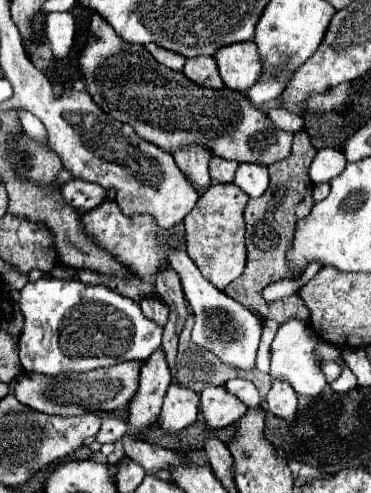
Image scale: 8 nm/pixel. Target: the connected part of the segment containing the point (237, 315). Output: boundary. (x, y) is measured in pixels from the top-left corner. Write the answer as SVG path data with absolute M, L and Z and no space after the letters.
M167 251L169 253L169 263L171 267L179 273L185 297L193 309L195 315L195 327L193 327L193 343L199 347L211 349L221 357L223 361L229 361L229 365L235 365L243 371L255 369L255 353L259 347L261 339L261 329L263 321L255 317L247 307L239 305L235 299L227 297L223 291L215 289L195 267L195 263L189 259L187 253L183 251Z

